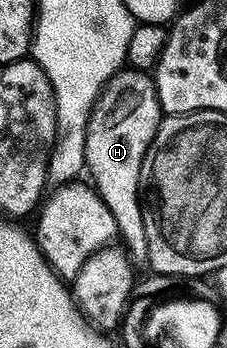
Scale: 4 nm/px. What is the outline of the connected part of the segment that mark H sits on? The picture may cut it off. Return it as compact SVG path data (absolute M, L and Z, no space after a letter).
M125 67L102 89L85 128L85 169L93 176L93 188L115 219L120 240L125 240L124 248L137 263L145 263L149 259L139 196L141 168L147 151L153 148L153 140L162 120L156 80L148 72Z

